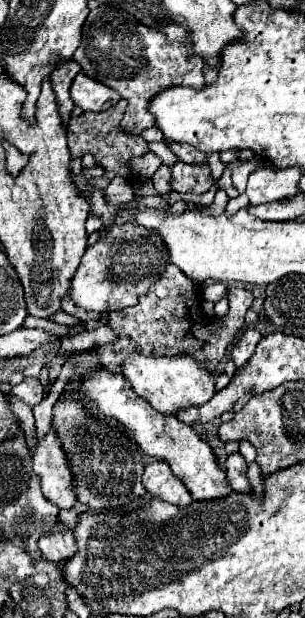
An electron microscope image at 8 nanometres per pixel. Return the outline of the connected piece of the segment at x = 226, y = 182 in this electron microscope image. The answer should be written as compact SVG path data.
M226 167L218 180L218 186L223 189L230 198L235 198L239 196L239 193L233 186L231 175L232 171L230 171L230 167Z

